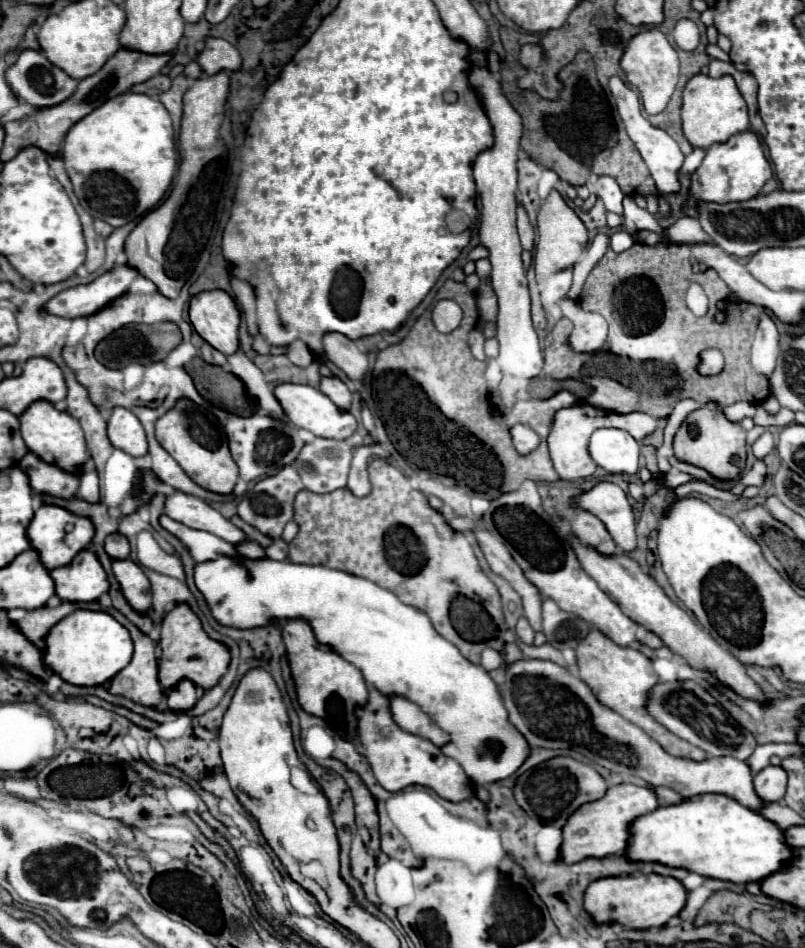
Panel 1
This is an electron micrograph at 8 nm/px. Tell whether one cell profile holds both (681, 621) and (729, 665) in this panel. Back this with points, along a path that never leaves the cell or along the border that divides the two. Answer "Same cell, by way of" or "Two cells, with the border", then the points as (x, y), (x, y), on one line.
Same cell, by way of (701, 647)

